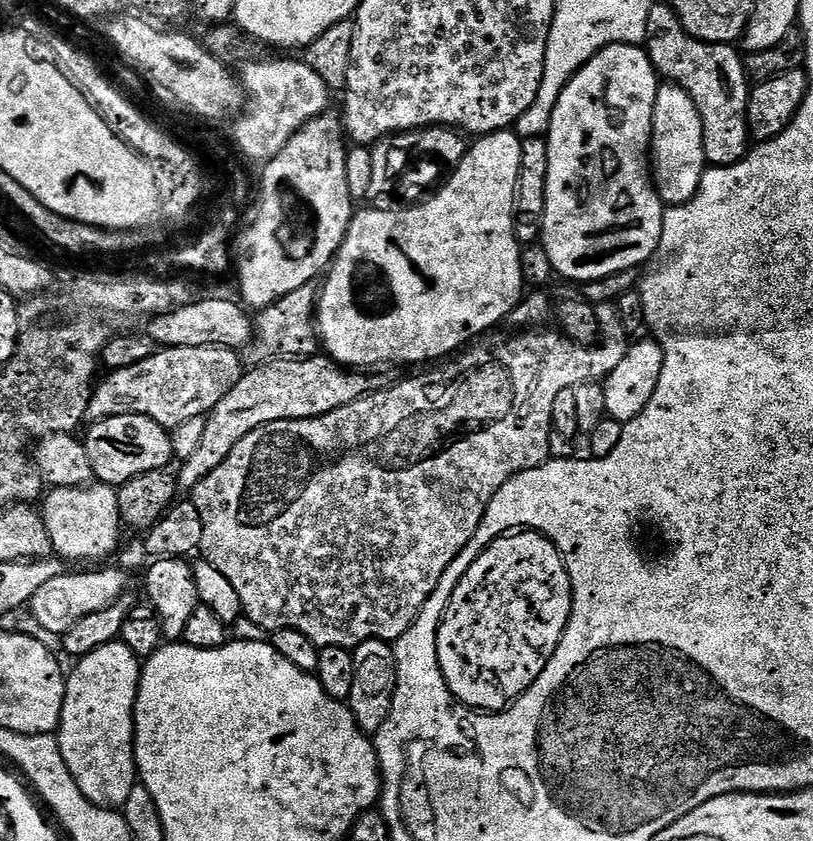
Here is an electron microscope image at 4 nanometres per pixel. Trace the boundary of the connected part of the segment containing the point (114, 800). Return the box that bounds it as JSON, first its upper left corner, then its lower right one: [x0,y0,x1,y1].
[58,643,142,810]

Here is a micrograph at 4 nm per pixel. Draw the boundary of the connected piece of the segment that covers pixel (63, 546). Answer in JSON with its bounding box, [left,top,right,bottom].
[42,482,122,562]

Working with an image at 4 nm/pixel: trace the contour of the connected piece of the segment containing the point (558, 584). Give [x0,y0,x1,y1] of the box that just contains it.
[438,530,572,712]

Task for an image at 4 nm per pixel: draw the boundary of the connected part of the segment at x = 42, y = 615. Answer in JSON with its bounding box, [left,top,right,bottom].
[30,566,129,638]

